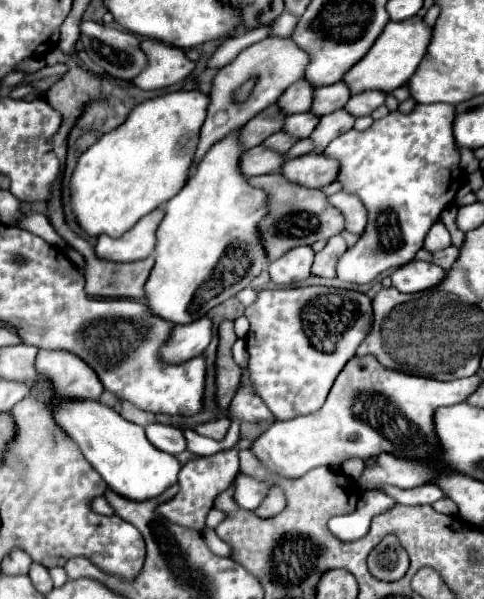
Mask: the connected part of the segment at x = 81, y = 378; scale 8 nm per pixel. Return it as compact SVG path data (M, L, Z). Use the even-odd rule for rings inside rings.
M39 349L35 367L53 381L57 393L79 399L99 399L103 385L97 373L75 353Z

